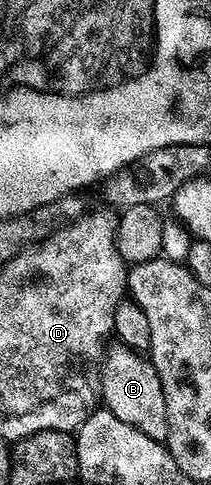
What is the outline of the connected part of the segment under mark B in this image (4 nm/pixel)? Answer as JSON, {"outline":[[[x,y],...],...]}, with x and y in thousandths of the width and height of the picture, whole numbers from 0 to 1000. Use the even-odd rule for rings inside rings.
{"outline":[[[550,705],[545,711],[502,718],[483,740],[479,823],[493,845],[545,852],[564,868],[602,868],[602,876],[659,885],[659,893],[697,893],[697,901],[796,907],[791,835],[773,819],[773,794],[720,738],[583,705]]]}

